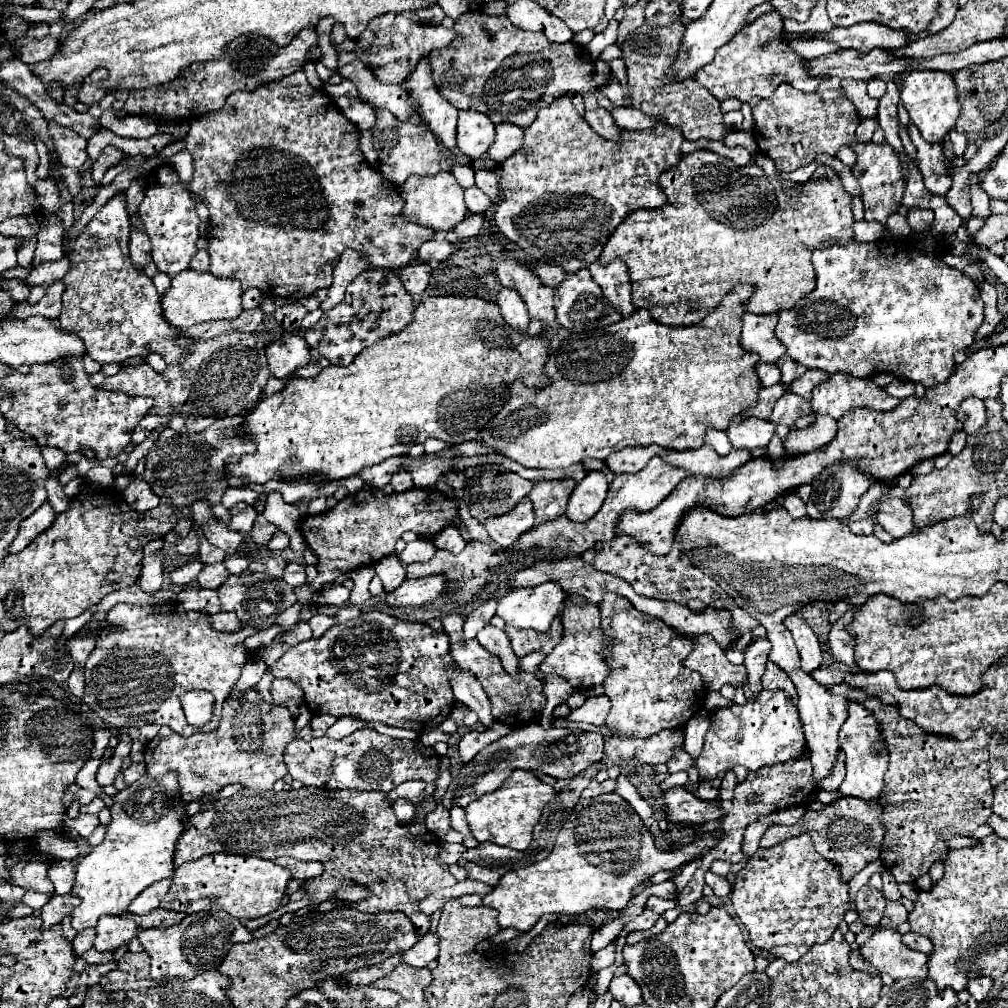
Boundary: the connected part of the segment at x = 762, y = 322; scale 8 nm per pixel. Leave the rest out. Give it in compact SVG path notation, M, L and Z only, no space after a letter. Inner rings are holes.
M751 314L743 316L743 332L741 344L745 350L759 354L761 362L777 362L785 354L785 346L775 336L777 314Z

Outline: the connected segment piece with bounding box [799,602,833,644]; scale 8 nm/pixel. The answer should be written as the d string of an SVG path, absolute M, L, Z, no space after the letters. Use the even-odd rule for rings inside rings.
M815 602L809 608L803 608L799 612L799 616L803 616L809 626L813 626L813 632L819 636L819 640L825 644L829 630L831 630L831 622L829 622L829 614L833 610L833 604L829 602Z

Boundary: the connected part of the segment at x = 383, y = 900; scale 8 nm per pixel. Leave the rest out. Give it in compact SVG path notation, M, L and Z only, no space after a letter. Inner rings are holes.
M309 786L281 792L243 788L231 798L215 800L211 808L197 812L189 820L187 830L177 842L175 866L213 852L233 852L265 860L279 856L317 860L325 864L325 872L307 880L307 887L306 884L302 887L313 896L313 904L339 900L335 892L343 884L363 886L369 890L363 908L355 902L351 902L351 908L363 912L403 912L417 928L417 934L423 936L429 932L431 916L421 912L419 902L441 888L457 884L457 878L439 858L441 840L425 828L425 818L435 806L433 796L423 798L411 826L401 826L393 816L387 794L381 792L313 790Z

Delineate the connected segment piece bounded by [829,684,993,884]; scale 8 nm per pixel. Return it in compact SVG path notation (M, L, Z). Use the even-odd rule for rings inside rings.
M841 684L829 688L829 692L861 702L865 708L873 710L873 716L881 722L881 732L887 740L891 758L879 798L885 810L881 822L887 826L881 862L897 882L913 884L921 874L929 872L933 862L947 860L951 850L939 838L941 834L969 834L993 814L993 786L989 784L991 736L985 730L977 730L969 740L955 742L947 736L927 734L915 722L901 718L895 704L883 704L861 694L861 690L849 690L849 686Z

